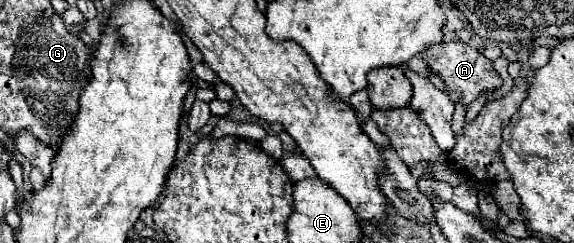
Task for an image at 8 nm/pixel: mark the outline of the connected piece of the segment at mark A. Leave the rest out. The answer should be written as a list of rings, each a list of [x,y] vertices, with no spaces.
[[[442,42],[442,44],[430,46],[420,54],[420,58],[446,84],[444,92],[452,98],[452,102],[462,104],[464,108],[468,108],[484,92],[494,92],[502,86],[502,78],[494,70],[492,62],[484,54],[480,54],[476,48],[472,48],[464,42]]]

